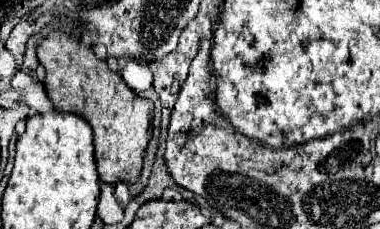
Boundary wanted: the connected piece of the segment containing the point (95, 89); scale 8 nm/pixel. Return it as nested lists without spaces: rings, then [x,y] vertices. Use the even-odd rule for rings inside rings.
[[[65,32],[49,34],[49,38],[45,38],[39,44],[37,58],[45,66],[45,72],[47,72],[47,78],[43,84],[45,84],[45,92],[47,92],[49,100],[53,102],[53,106],[59,112],[71,112],[71,114],[85,118],[89,122],[89,126],[93,128],[95,162],[97,162],[99,180],[105,184],[137,182],[141,176],[141,168],[143,168],[143,154],[151,140],[149,132],[151,132],[151,120],[153,120],[153,102],[131,92],[119,74],[111,72],[103,60],[97,60],[97,56],[93,54],[93,48],[85,48],[77,38],[73,38]]]

